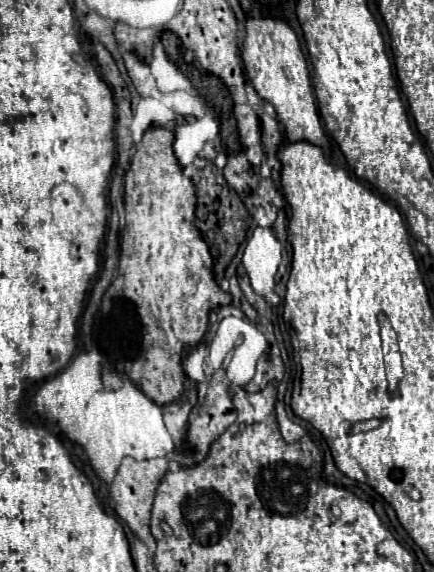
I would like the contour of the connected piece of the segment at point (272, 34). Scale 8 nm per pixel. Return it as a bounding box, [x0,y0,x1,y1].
[241,17,329,147]

